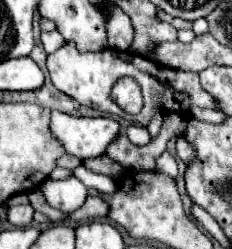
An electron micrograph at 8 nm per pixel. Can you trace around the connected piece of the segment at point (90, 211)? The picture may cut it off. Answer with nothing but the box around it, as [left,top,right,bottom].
[68,196,110,222]

